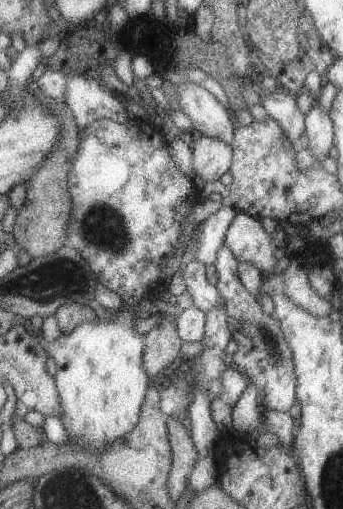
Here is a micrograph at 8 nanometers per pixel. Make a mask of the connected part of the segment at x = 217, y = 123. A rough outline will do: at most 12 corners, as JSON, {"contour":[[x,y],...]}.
{"contour":[[175,85],[193,135],[232,146],[231,112],[199,85]]}

